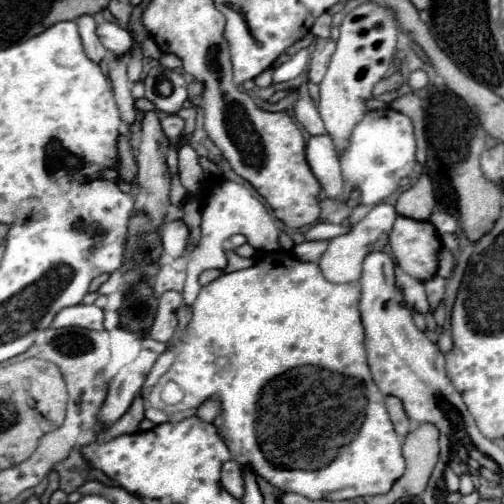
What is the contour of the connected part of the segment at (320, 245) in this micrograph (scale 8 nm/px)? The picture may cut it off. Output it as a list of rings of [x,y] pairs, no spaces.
[[[304,241],[304,243],[300,243],[300,245],[294,245],[292,253],[294,253],[300,261],[310,263],[310,261],[318,261],[320,255],[326,251],[326,247],[328,247],[328,241]]]

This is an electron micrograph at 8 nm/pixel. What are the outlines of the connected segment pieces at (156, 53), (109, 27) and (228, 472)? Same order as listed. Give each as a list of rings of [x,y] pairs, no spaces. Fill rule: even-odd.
[[[146,37],[146,39],[142,41],[142,53],[144,53],[144,57],[152,57],[152,59],[160,59],[160,57],[162,57],[162,53],[160,53],[160,49],[156,47],[156,43],[152,41],[152,37]]]
[[[104,21],[102,25],[98,25],[98,37],[102,41],[102,45],[112,53],[112,55],[120,55],[124,57],[130,49],[132,49],[132,35],[122,29],[120,25],[116,23],[110,23],[110,21]]]
[[[230,459],[228,463],[224,463],[222,467],[222,487],[232,493],[234,497],[242,497],[244,493],[244,481],[242,481],[242,467],[238,461]]]

